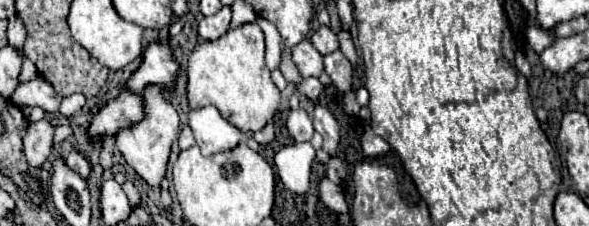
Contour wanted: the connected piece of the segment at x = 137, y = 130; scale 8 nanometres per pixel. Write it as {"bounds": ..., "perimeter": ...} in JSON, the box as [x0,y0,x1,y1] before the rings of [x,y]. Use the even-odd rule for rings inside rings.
{"bounds":[115,84,179,186],"perimeter":[[[149,84],[143,90],[143,120],[137,124],[131,124],[127,128],[121,128],[115,134],[115,144],[127,164],[149,184],[149,186],[159,186],[165,170],[167,170],[167,160],[169,160],[169,150],[173,140],[179,136],[179,116],[175,108],[171,106],[165,90],[157,84]]]}

